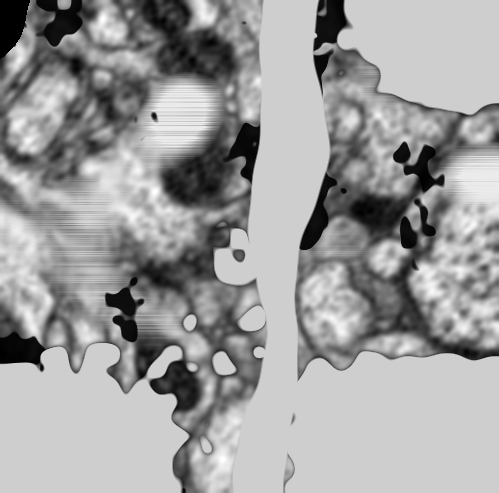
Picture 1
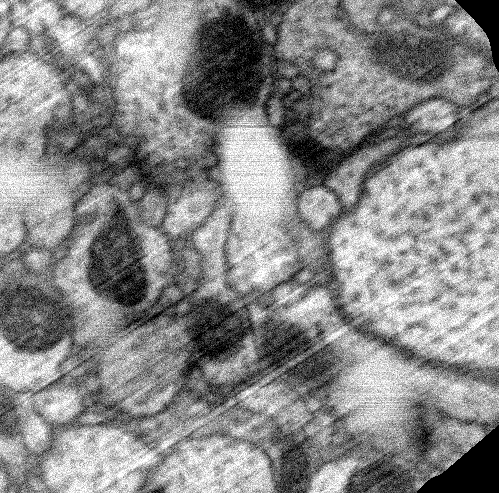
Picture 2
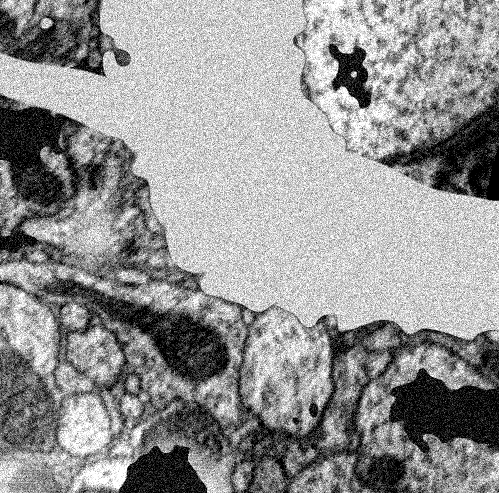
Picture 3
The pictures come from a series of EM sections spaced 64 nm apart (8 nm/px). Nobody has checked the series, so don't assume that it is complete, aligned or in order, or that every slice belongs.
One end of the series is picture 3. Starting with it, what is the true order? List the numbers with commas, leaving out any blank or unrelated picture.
3, 1, 2

